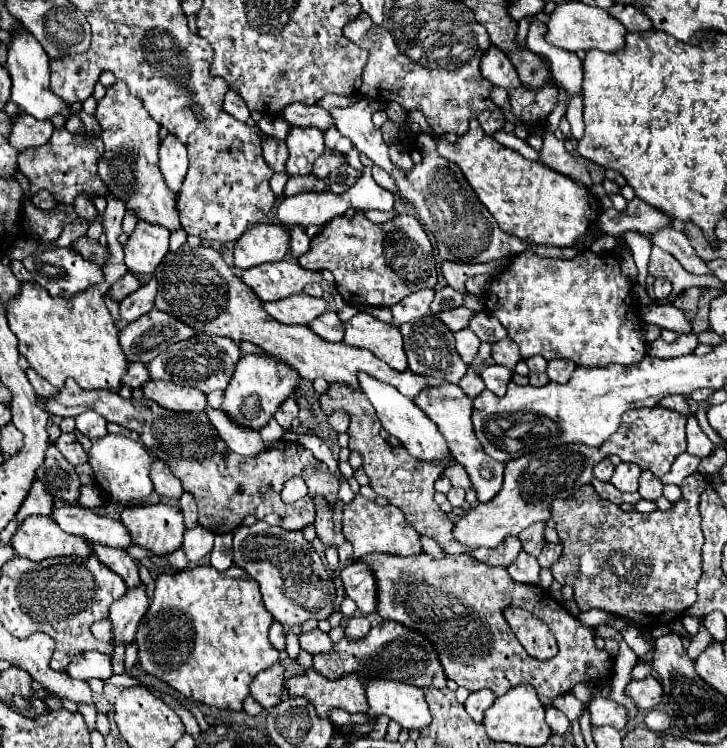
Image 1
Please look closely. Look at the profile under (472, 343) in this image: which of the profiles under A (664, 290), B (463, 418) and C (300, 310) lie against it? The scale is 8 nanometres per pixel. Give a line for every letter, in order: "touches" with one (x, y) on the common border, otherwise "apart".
A: apart
B: apart
C: apart

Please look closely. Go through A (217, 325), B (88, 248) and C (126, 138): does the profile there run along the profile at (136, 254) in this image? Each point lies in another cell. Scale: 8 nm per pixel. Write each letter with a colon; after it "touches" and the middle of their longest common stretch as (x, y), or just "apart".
A: touches (159, 263)
B: apart
C: touches (155, 223)

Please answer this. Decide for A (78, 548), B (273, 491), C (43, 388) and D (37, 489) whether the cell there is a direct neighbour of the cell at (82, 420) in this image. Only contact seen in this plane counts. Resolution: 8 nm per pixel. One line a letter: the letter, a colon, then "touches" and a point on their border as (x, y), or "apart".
A: apart
B: touches (94, 411)
C: apart
D: apart

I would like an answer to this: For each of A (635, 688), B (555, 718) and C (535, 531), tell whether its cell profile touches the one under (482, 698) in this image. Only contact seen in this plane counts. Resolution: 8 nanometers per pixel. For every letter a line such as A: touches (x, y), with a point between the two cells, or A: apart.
A: apart
B: apart
C: apart

